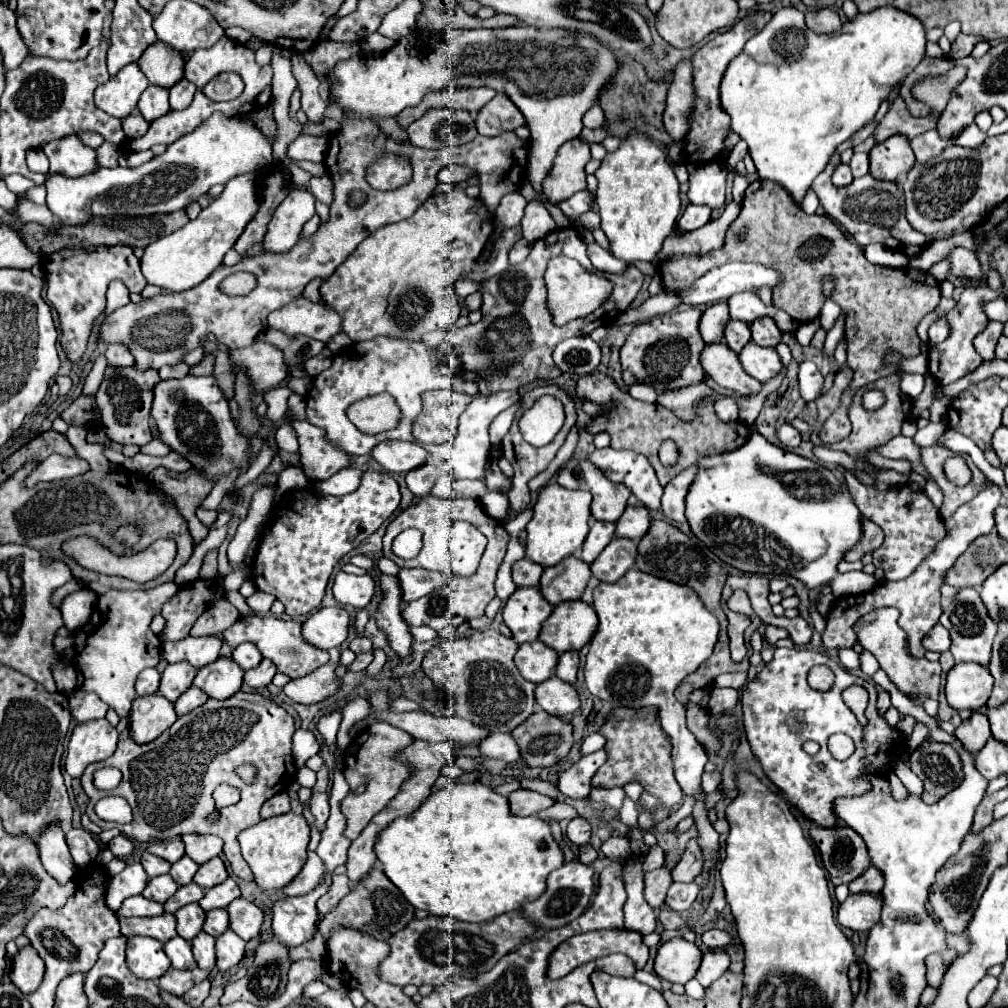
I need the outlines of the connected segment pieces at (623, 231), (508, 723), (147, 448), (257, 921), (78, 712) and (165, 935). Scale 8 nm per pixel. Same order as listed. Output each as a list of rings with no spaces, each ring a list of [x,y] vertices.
[[[631,130],[619,148],[603,158],[595,176],[599,180],[597,206],[601,230],[611,242],[611,254],[625,262],[651,262],[659,254],[663,240],[675,230],[681,212],[679,182],[667,162],[665,150],[653,144],[647,134]]]
[[[473,632],[471,636],[461,636],[453,640],[443,640],[441,644],[433,646],[425,658],[423,658],[423,672],[433,680],[437,688],[441,688],[449,698],[453,700],[451,710],[455,710],[457,716],[471,720],[475,726],[487,728],[487,730],[499,730],[499,732],[513,732],[521,722],[525,722],[535,712],[535,684],[525,680],[519,670],[513,664],[513,654],[517,652],[517,644],[497,632]]]
[[[151,440],[148,444],[141,447],[141,453],[155,456],[163,457],[166,456],[171,449],[160,440]]]
[[[237,898],[227,906],[227,912],[231,916],[231,930],[239,934],[243,940],[251,940],[259,934],[263,924],[263,912],[249,900]]]
[[[75,690],[69,696],[69,704],[71,704],[71,714],[77,722],[105,718],[105,712],[109,710],[109,706],[101,702],[99,696],[95,696],[93,692],[81,692],[81,690]]]
[[[161,914],[157,918],[123,918],[117,916],[121,924],[121,934],[125,938],[131,936],[149,936],[159,942],[167,942],[177,936],[175,932],[175,916],[173,914]]]

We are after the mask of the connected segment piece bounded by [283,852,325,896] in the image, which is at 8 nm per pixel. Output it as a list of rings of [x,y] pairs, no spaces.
[[[309,852],[309,858],[303,866],[303,870],[283,888],[285,896],[299,896],[299,894],[307,894],[313,888],[319,886],[321,876],[323,876],[323,862],[315,852]]]

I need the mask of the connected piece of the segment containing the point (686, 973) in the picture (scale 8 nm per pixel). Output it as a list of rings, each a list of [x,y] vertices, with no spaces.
[[[683,936],[663,942],[655,956],[655,972],[663,980],[685,984],[691,980],[701,964],[701,950]]]

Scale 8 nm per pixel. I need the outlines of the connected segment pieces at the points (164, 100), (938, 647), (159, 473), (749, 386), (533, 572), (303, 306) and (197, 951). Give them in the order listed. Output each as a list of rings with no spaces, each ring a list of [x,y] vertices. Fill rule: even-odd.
[[[149,86],[143,94],[141,94],[141,100],[137,104],[139,112],[143,114],[143,118],[147,122],[167,114],[171,108],[169,108],[169,92],[161,86]]]
[[[935,624],[933,630],[923,638],[923,648],[931,650],[931,652],[945,652],[945,650],[949,650],[949,646],[951,646],[949,632],[941,624]]]
[[[155,468],[151,472],[151,482],[175,498],[177,508],[187,518],[193,546],[197,546],[207,536],[209,530],[197,520],[195,510],[205,500],[205,496],[211,492],[211,488],[215,486],[215,480],[207,478],[201,470],[195,470],[195,468],[183,474],[177,474],[177,478],[175,476],[171,478],[167,468]]]
[[[717,342],[717,344],[707,344],[701,352],[701,366],[707,376],[711,376],[721,388],[733,390],[739,396],[747,394],[757,394],[761,390],[761,382],[743,372],[743,366],[729,350],[727,344]]]
[[[529,558],[517,560],[517,564],[513,564],[513,582],[517,586],[537,586],[541,574],[543,574],[541,564],[533,564]]]
[[[299,296],[295,302],[269,314],[269,326],[285,334],[309,336],[329,344],[329,340],[341,332],[343,318],[335,308],[325,304],[313,304]]]
[[[199,932],[191,940],[191,946],[193,946],[193,956],[197,960],[197,966],[203,970],[213,970],[215,968],[215,950],[213,950],[215,938],[205,932]]]

